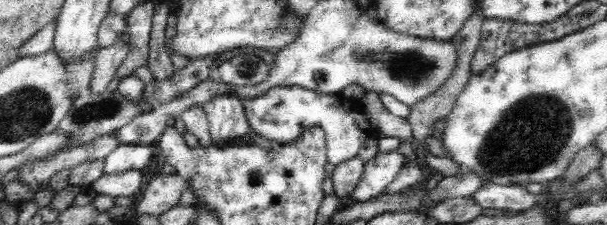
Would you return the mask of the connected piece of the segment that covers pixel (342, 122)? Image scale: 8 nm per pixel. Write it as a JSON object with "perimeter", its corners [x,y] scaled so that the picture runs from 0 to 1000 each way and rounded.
{"perimeter":[[[455,382],[445,391],[435,418],[423,422],[417,440],[400,444],[399,458],[402,507],[410,542],[410,569],[415,569],[422,596],[438,613],[445,631],[483,636],[509,564],[526,560],[534,582],[534,680],[539,684],[539,720],[550,729],[550,738],[586,698],[603,622],[613,613],[623,622],[624,613],[606,520],[598,502],[590,444],[575,440],[563,413],[534,418],[517,400],[506,400],[494,382]]]}

